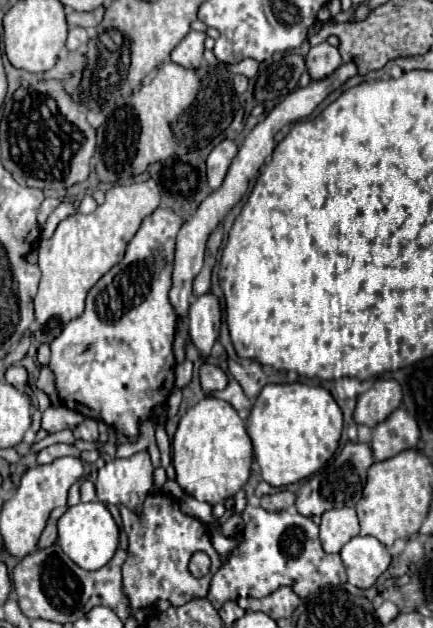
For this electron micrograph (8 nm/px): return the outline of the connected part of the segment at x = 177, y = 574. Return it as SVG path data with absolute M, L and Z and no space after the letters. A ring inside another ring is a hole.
M151 492L143 504L141 514L127 510L121 506L121 518L123 518L123 528L129 536L129 548L127 548L127 560L123 564L123 592L127 592L127 598L131 600L131 610L139 610L139 608L147 608L151 604L155 604L157 600L169 600L173 606L183 606L189 600L195 598L205 598L211 586L211 578L213 574L221 568L221 556L215 552L215 548L211 546L211 538L209 538L209 526L203 524L197 518L191 518L187 514L183 514L179 510L179 502L163 492ZM203 550L209 554L211 558L211 570L207 576L203 578L195 578L189 570L189 558L197 552Z

